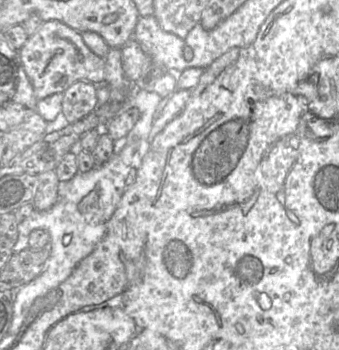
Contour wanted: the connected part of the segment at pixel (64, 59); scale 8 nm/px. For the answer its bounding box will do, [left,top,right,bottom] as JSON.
[19,20,105,100]

